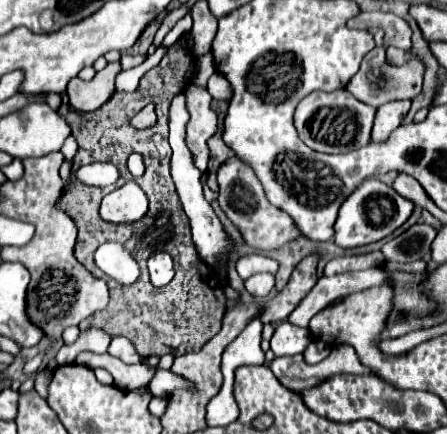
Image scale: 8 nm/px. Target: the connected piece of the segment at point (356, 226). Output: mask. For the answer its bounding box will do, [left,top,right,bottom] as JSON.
[334,178,414,248]

